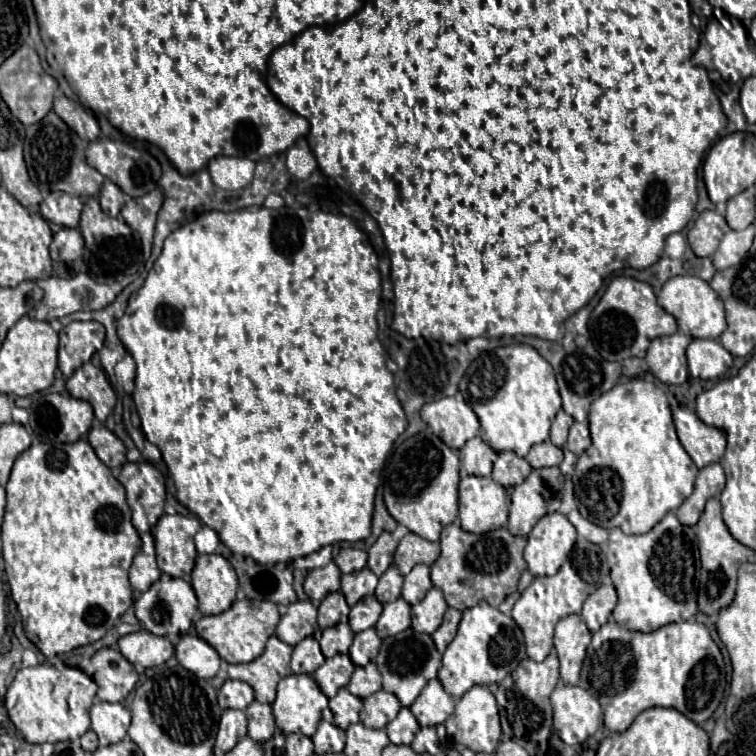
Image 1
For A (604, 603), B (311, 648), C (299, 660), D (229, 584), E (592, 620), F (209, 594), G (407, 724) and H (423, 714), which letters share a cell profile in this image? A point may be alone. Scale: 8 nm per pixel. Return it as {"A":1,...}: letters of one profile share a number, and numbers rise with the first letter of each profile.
{"A":1,"B":2,"C":2,"D":3,"E":1,"F":3,"G":4,"H":5}

